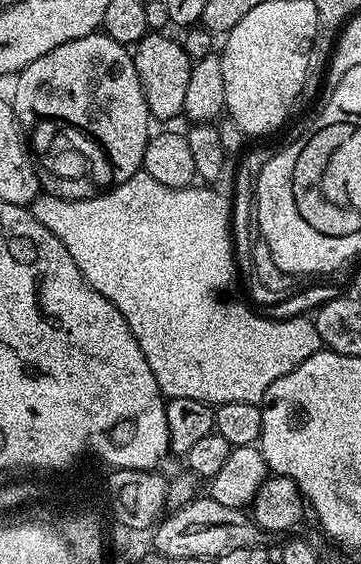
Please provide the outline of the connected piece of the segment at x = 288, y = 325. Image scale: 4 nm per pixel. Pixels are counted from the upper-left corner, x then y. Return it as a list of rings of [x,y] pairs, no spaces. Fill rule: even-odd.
[[[143,171],[130,175],[130,179],[113,184],[111,187],[113,189],[109,193],[100,191],[90,199],[78,201],[58,199],[54,195],[41,192],[40,196],[33,199],[30,208],[34,219],[38,219],[38,223],[42,223],[42,227],[46,227],[46,231],[53,233],[62,243],[62,247],[70,251],[70,259],[78,263],[78,271],[82,271],[90,287],[106,295],[106,299],[110,299],[110,303],[114,303],[114,307],[122,311],[130,331],[134,331],[134,339],[138,339],[138,347],[142,347],[142,355],[146,355],[146,363],[150,363],[150,371],[154,371],[154,379],[158,379],[158,387],[163,391],[165,398],[198,399],[213,407],[222,403],[260,403],[263,402],[266,391],[270,383],[274,383],[274,379],[282,379],[282,375],[290,375],[290,371],[306,363],[310,355],[321,352],[322,342],[316,330],[315,320],[308,318],[307,321],[304,317],[288,317],[285,321],[275,321],[272,317],[259,317],[255,313],[257,312],[255,308],[247,309],[236,298],[238,260],[233,248],[233,206],[229,198],[227,196],[224,198],[216,187],[175,189],[158,183],[158,179],[150,179],[150,175]]]

